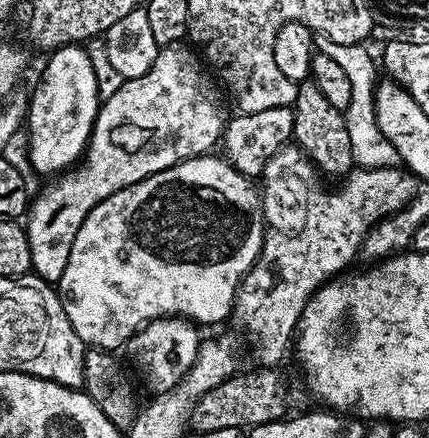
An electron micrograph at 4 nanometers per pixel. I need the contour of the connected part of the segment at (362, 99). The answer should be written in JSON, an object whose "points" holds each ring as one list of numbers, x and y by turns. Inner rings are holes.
{"points":[[317,34,314,39,319,54,326,57,334,57,342,69,346,69,346,77,350,77,350,105,344,111,346,121,346,133,350,133,350,145,352,146,352,158,360,167,395,167,400,163,400,155,394,149,382,133,382,129,376,124,376,85,378,63,372,60,372,55,367,51,367,46,355,43,354,45,338,45,338,41,331,39,329,35]]}

